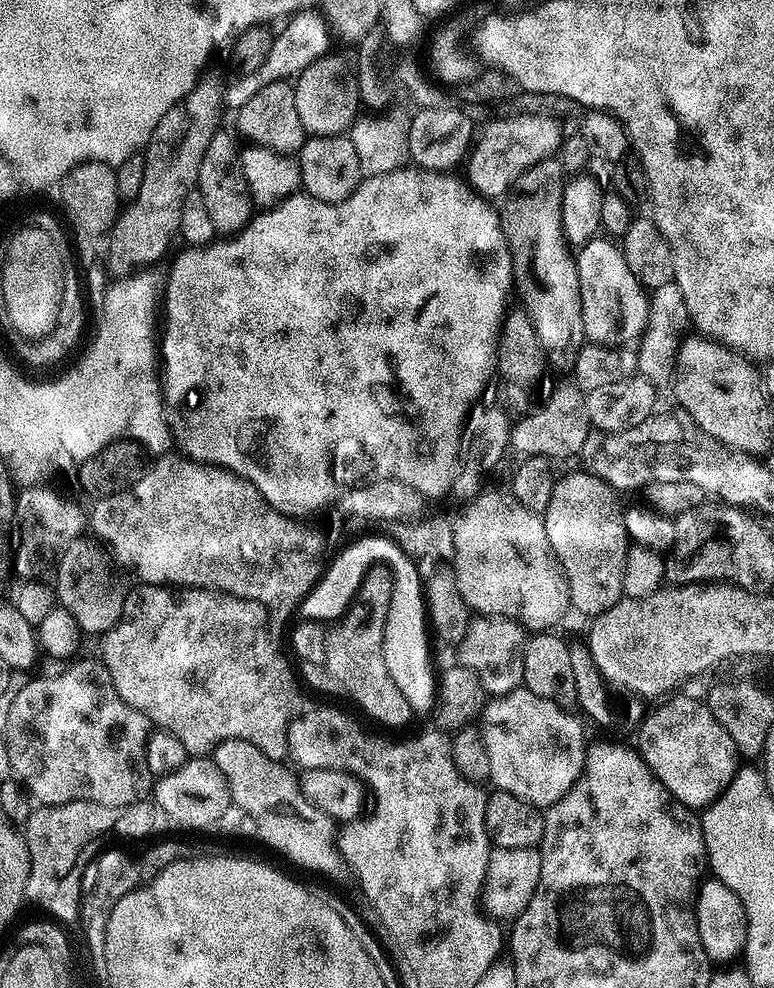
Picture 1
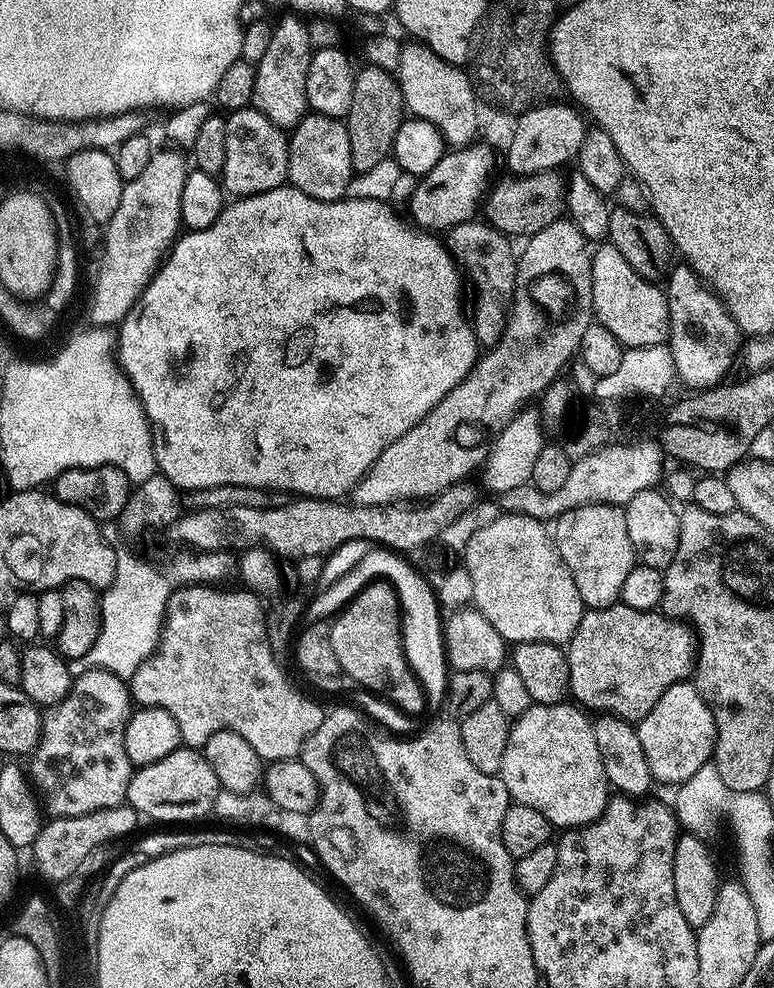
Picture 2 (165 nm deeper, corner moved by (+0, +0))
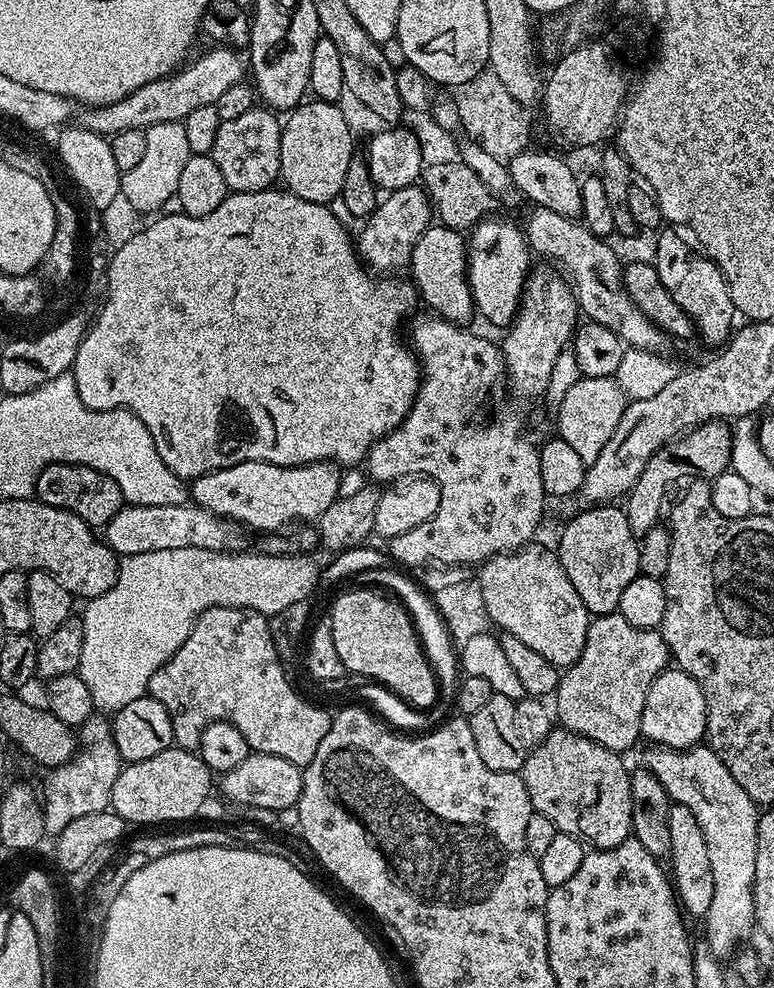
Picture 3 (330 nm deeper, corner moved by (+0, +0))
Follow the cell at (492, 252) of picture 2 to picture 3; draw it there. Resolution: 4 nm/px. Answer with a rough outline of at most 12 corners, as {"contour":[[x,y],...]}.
{"contour":[[429,226],[410,279],[439,319],[476,312],[470,249],[457,229]]}

